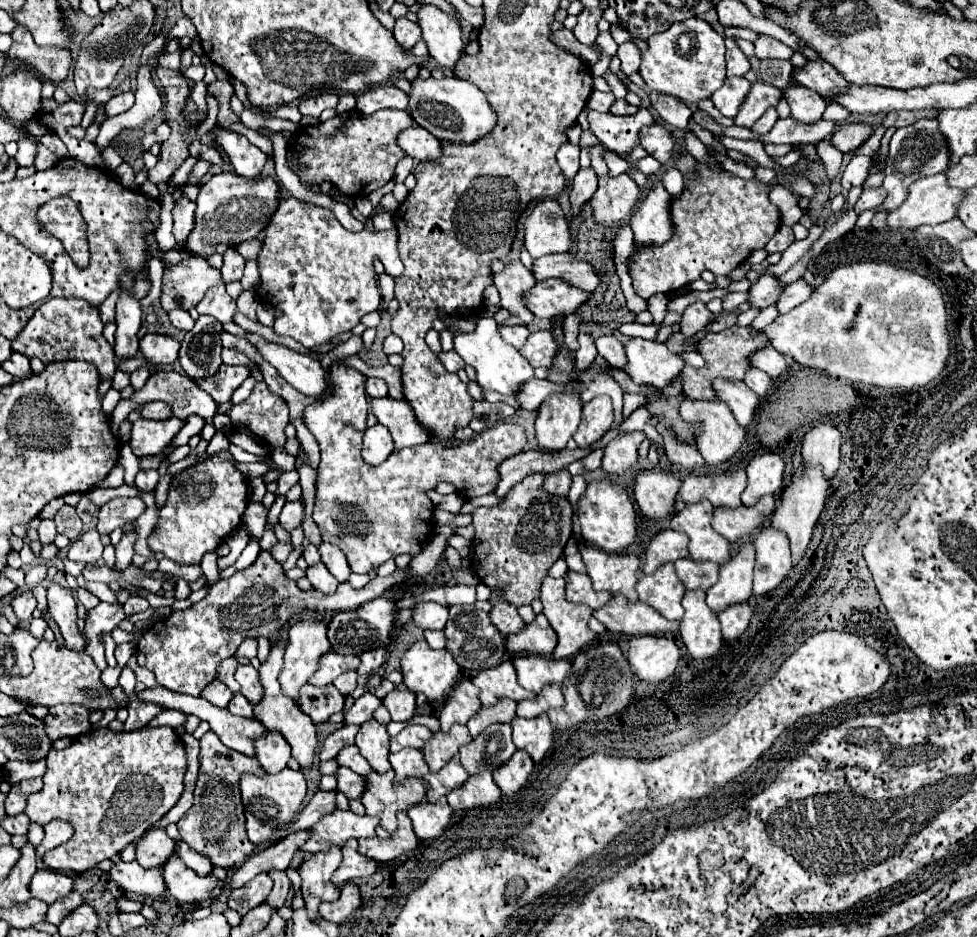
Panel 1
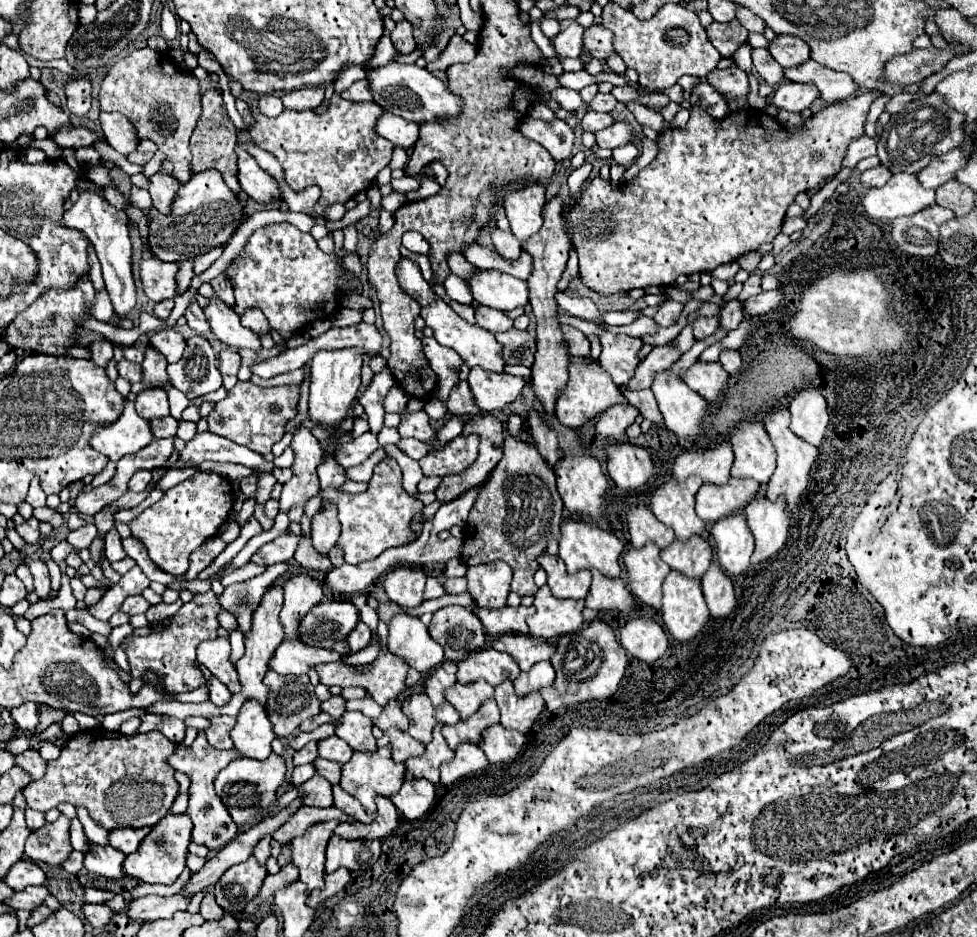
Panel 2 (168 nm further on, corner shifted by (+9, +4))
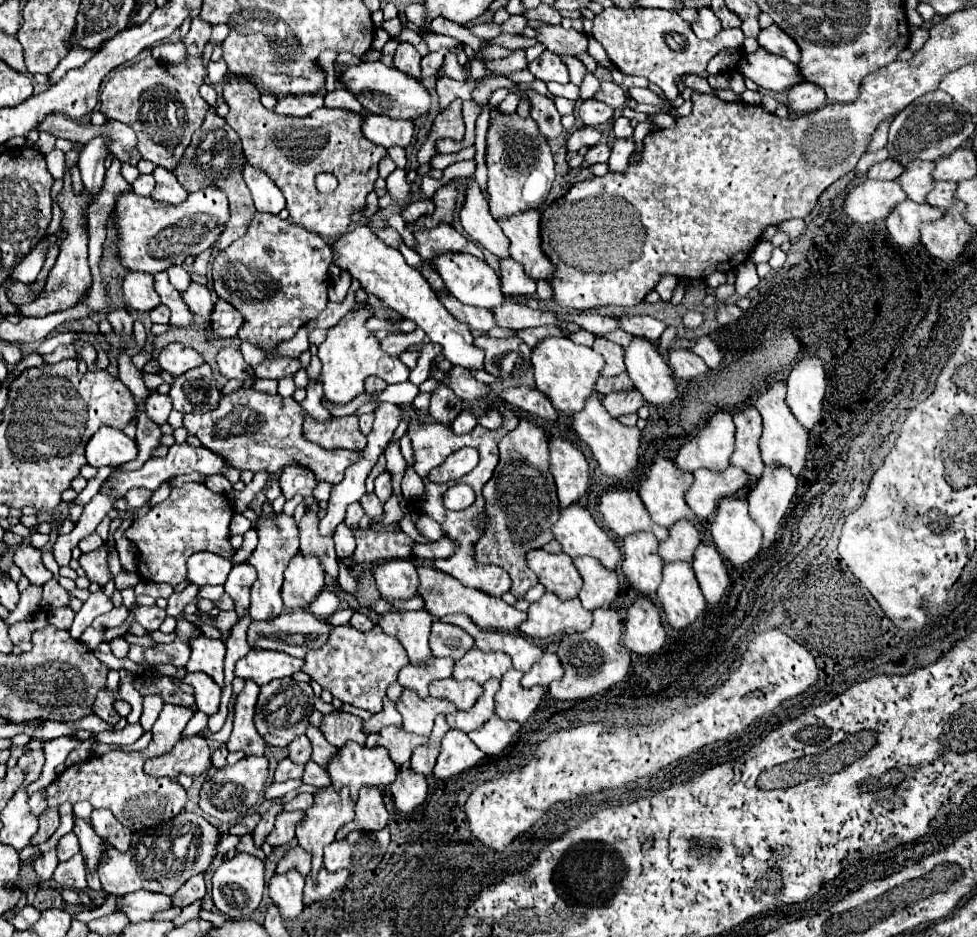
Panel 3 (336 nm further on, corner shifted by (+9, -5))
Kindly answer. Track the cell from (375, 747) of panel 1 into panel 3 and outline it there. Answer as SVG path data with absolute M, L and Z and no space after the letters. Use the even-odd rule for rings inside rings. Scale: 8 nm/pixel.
M340 711L334 715L324 715L320 729L334 747L344 747L344 743L348 741L366 745L366 733L362 731L362 719L350 713Z

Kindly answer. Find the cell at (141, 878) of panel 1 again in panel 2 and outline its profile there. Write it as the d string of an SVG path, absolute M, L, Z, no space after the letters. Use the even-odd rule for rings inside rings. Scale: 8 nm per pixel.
M90 844L90 850L84 854L84 868L106 878L122 878L124 876L120 874L122 860L124 854L120 854L120 850L114 850L112 846Z

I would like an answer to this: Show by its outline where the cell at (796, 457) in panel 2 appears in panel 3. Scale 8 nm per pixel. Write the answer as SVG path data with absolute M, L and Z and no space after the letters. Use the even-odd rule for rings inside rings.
M774 383L766 389L766 393L756 401L756 409L762 415L764 421L764 433L760 439L760 451L762 461L768 467L788 467L792 475L800 477L804 465L806 465L806 453L808 453L808 433L800 423L794 419L786 405L786 385Z

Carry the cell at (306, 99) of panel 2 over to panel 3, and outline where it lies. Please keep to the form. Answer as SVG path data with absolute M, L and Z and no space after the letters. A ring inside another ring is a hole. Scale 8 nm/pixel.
M314 93L314 95L288 95L280 97L276 105L276 113L280 115L292 115L292 117L304 117L316 111L318 107L324 107L324 95Z

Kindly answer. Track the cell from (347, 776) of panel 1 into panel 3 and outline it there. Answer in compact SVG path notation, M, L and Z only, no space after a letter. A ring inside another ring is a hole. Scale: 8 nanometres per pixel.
M312 761L306 763L302 781L308 783L308 785L316 785L316 787L328 787L328 785L332 785L332 779L330 779L328 771L324 767L320 767L318 763L312 763Z

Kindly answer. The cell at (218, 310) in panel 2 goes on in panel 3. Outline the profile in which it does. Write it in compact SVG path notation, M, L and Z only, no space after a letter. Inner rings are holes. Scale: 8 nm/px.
M192 283L188 287L188 291L182 293L182 299L186 301L186 305L190 307L190 311L198 317L202 317L204 321L210 319L212 315L212 297L210 297L210 291L204 287L204 285L198 285L198 283Z

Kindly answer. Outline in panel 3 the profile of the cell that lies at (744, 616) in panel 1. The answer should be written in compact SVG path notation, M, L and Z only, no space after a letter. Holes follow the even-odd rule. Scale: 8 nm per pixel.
M702 543L696 549L692 567L694 567L696 579L700 583L700 589L706 597L708 605L720 603L720 599L724 597L726 587L728 587L728 571L726 571L724 559L716 551L716 547Z

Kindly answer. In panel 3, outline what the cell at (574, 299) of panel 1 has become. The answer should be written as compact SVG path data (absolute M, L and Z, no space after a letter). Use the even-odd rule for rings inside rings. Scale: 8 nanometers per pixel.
M446 253L440 255L436 259L432 259L436 263L438 275L442 277L446 289L460 301L460 303L468 303L474 307L482 307L486 311L492 311L494 307L500 307L504 303L504 293L502 293L502 283L500 277L494 273L494 269L472 257L472 255L464 255L464 253Z

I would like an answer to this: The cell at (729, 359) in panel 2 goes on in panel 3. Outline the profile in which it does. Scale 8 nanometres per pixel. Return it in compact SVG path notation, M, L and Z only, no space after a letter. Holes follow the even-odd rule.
M700 337L698 343L696 343L696 347L692 351L696 355L700 355L710 369L720 369L720 365L722 365L722 353L720 353L718 345L714 341L710 341L708 337Z

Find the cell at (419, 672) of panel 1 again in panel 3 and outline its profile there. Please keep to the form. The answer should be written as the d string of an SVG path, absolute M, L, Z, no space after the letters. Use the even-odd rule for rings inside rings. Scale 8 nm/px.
M420 609L420 611L384 613L378 625L386 635L392 635L400 641L400 645L410 657L410 663L420 665L432 657L432 651L428 645L432 615L428 611Z

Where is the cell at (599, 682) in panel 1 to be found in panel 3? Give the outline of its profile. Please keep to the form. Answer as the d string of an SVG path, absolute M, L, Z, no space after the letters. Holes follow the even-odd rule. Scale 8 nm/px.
M596 609L592 627L584 633L570 633L562 637L556 655L564 667L564 677L548 687L550 697L556 701L588 699L608 691L628 675L631 662L630 653L622 645L622 625L614 609Z

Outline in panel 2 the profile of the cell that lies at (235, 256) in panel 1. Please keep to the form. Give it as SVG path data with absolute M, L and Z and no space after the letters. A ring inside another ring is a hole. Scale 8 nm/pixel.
M222 274L216 276L216 278L212 280L212 288L214 288L216 296L222 298L230 308L236 306L236 302L234 302L234 294L232 294L232 284L230 284Z

